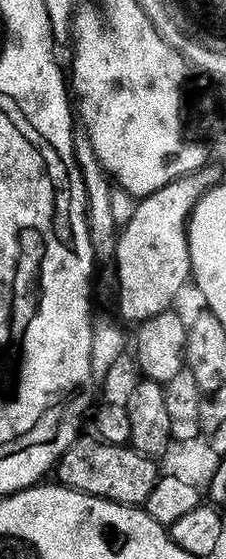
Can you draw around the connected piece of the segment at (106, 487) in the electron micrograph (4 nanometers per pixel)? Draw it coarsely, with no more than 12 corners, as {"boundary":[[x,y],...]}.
{"boundary":[[97,437],[75,439],[56,479],[113,503],[145,504],[151,456]]}

